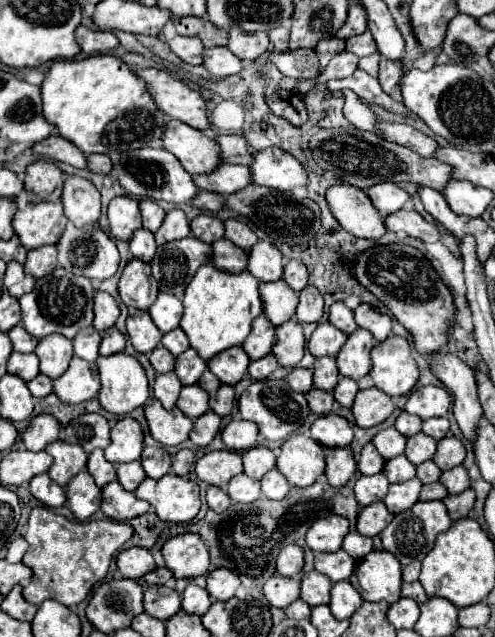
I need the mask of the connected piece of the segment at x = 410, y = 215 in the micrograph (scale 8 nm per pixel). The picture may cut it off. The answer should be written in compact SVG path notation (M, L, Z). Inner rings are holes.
M400 209L398 213L386 217L386 227L390 231L404 231L414 239L420 239L424 243L436 243L442 239L442 233L436 225L428 223L418 211L414 209Z

